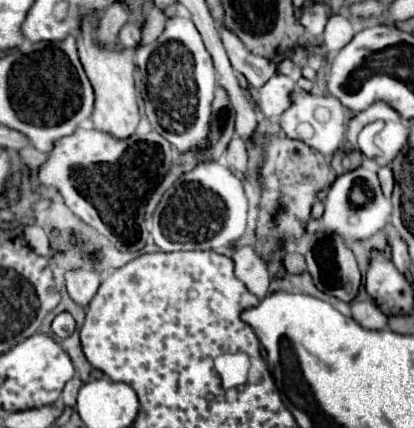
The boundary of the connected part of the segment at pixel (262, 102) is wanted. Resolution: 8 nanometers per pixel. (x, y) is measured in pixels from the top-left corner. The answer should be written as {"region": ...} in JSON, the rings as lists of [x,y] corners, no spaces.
{"region":[[[275,73],[261,89],[253,93],[257,111],[263,117],[279,117],[289,107],[289,93],[295,89],[295,81],[287,75]]]}

